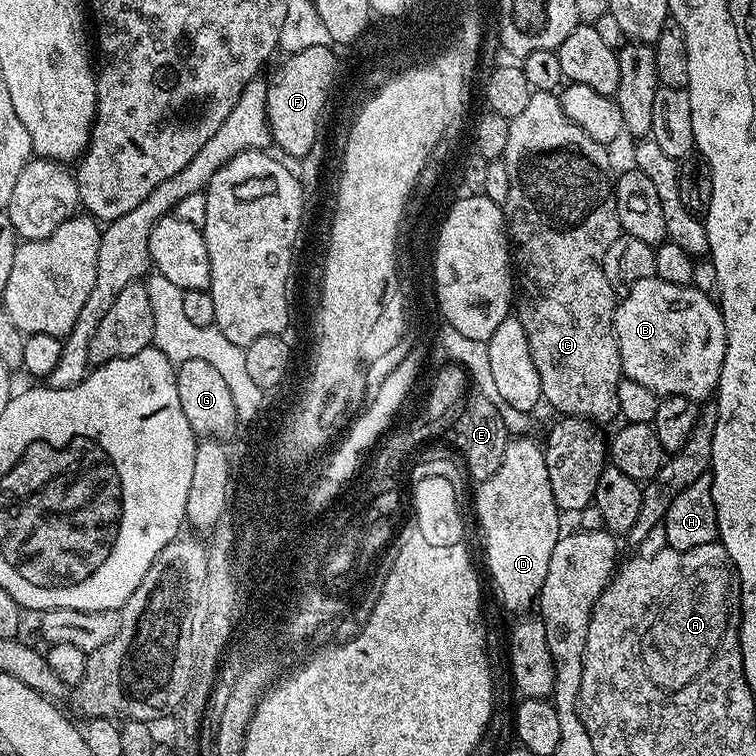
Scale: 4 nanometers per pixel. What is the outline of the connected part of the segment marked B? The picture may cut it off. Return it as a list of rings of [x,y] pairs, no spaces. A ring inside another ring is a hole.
[[[656,275],[642,278],[617,303],[614,327],[620,371],[627,379],[646,386],[646,390],[661,398],[681,396],[697,402],[707,401],[719,389],[722,362],[726,358],[726,326],[719,303],[702,290],[691,284],[674,286],[674,282],[662,282]]]

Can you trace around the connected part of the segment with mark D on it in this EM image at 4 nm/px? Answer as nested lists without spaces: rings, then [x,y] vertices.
[[[524,438],[509,439],[502,454],[502,466],[479,482],[475,489],[476,520],[484,539],[484,564],[496,587],[496,600],[508,612],[524,614],[537,603],[550,554],[560,541],[562,527],[560,507],[550,494],[550,474],[546,474],[544,449],[539,443]]]

